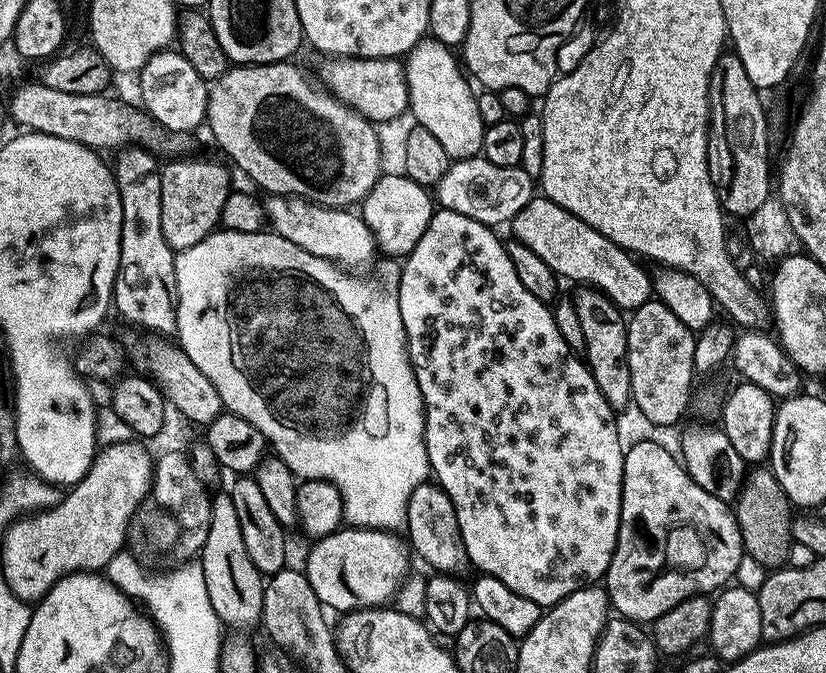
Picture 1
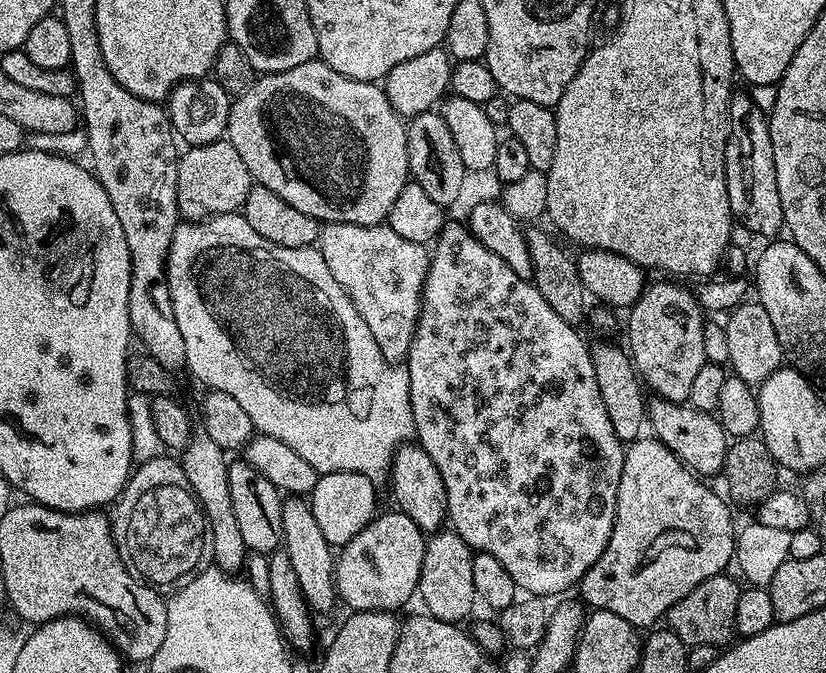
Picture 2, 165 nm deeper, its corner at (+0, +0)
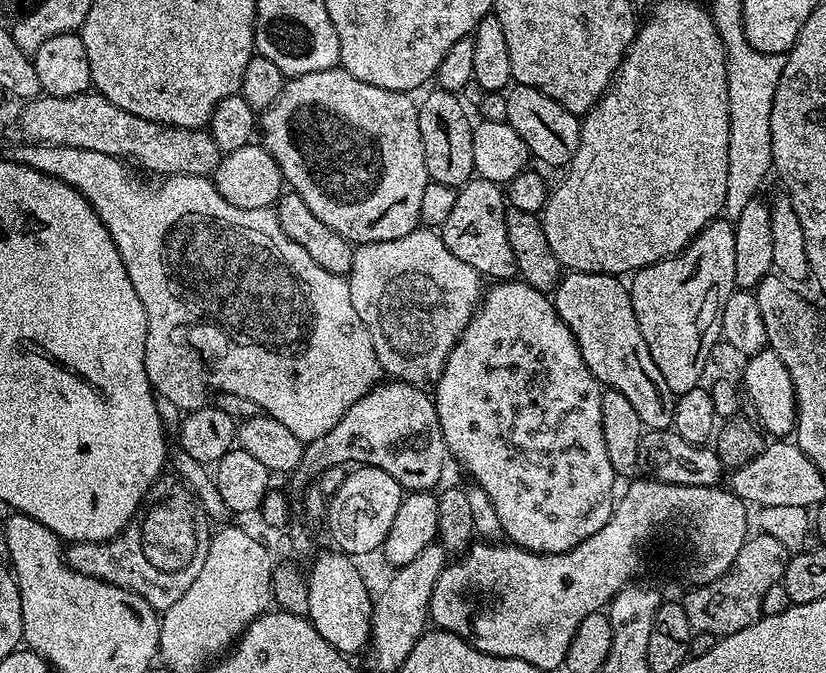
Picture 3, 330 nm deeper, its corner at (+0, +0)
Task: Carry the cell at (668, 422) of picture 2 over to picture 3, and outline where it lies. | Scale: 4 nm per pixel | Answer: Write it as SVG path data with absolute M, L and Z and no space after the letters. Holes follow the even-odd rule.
M569 271L561 275L554 289L554 303L562 322L574 334L578 350L595 380L605 389L621 392L630 406L638 410L645 429L671 429L676 396L666 386L658 366L654 366L650 346L646 346L646 338L638 330L629 285L621 277L606 272Z

